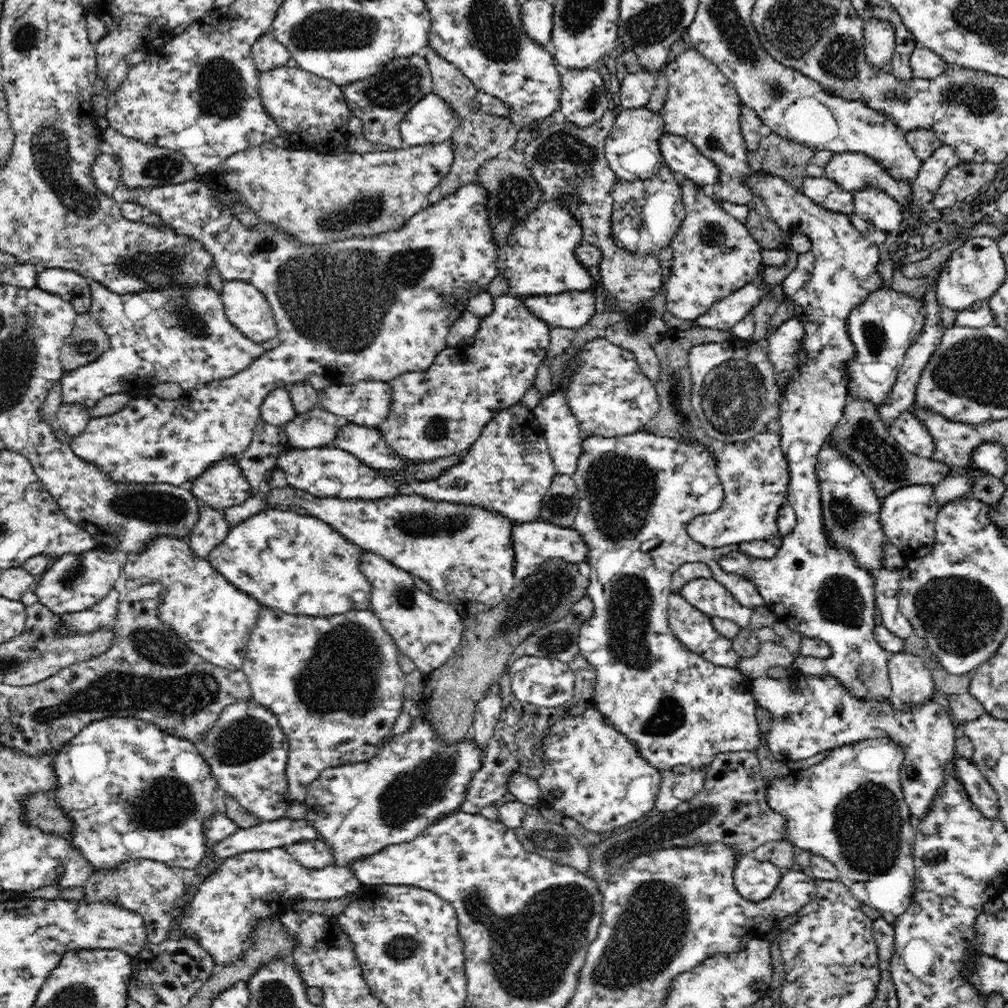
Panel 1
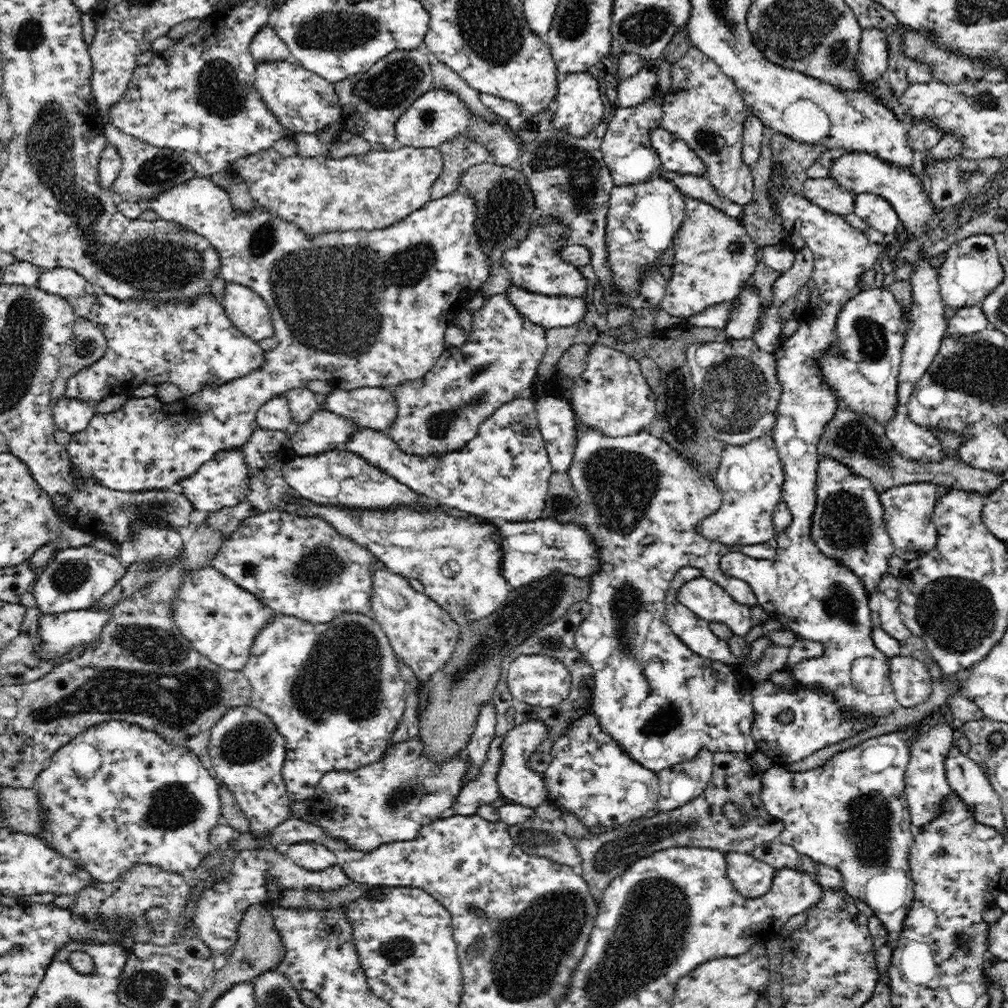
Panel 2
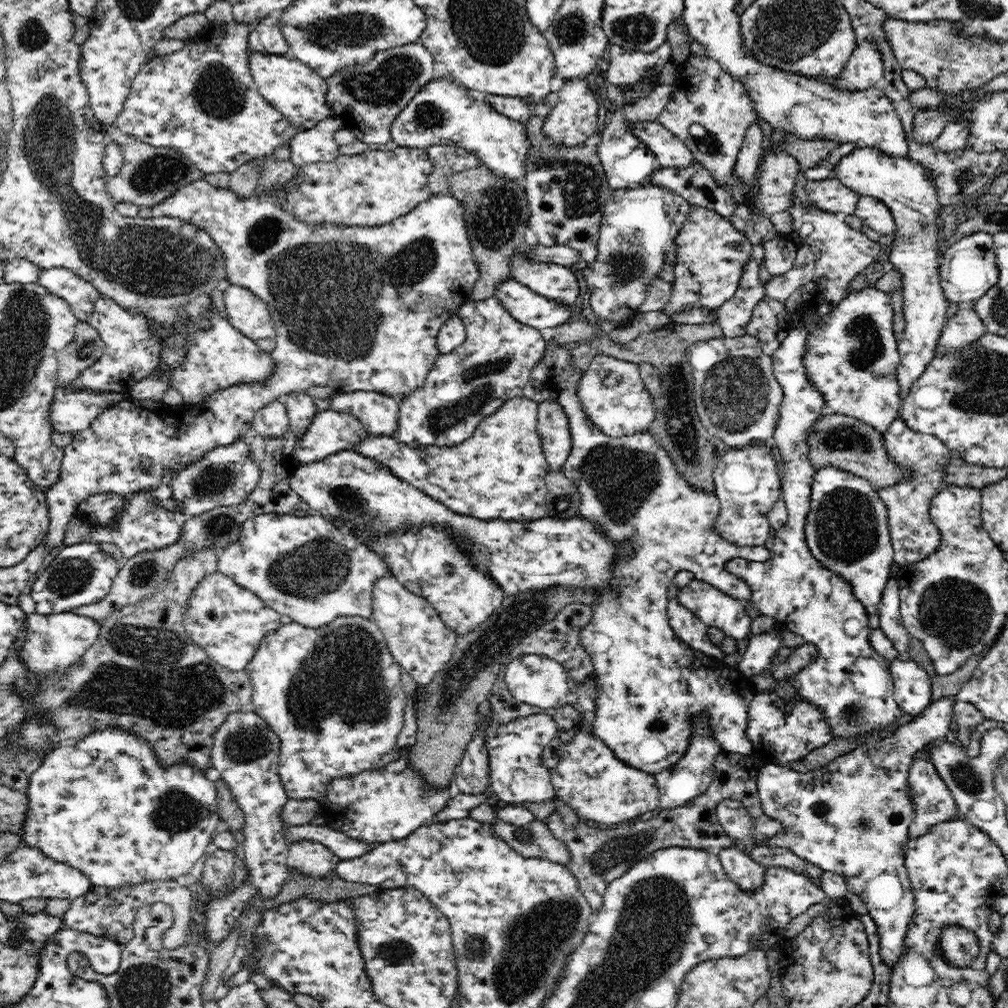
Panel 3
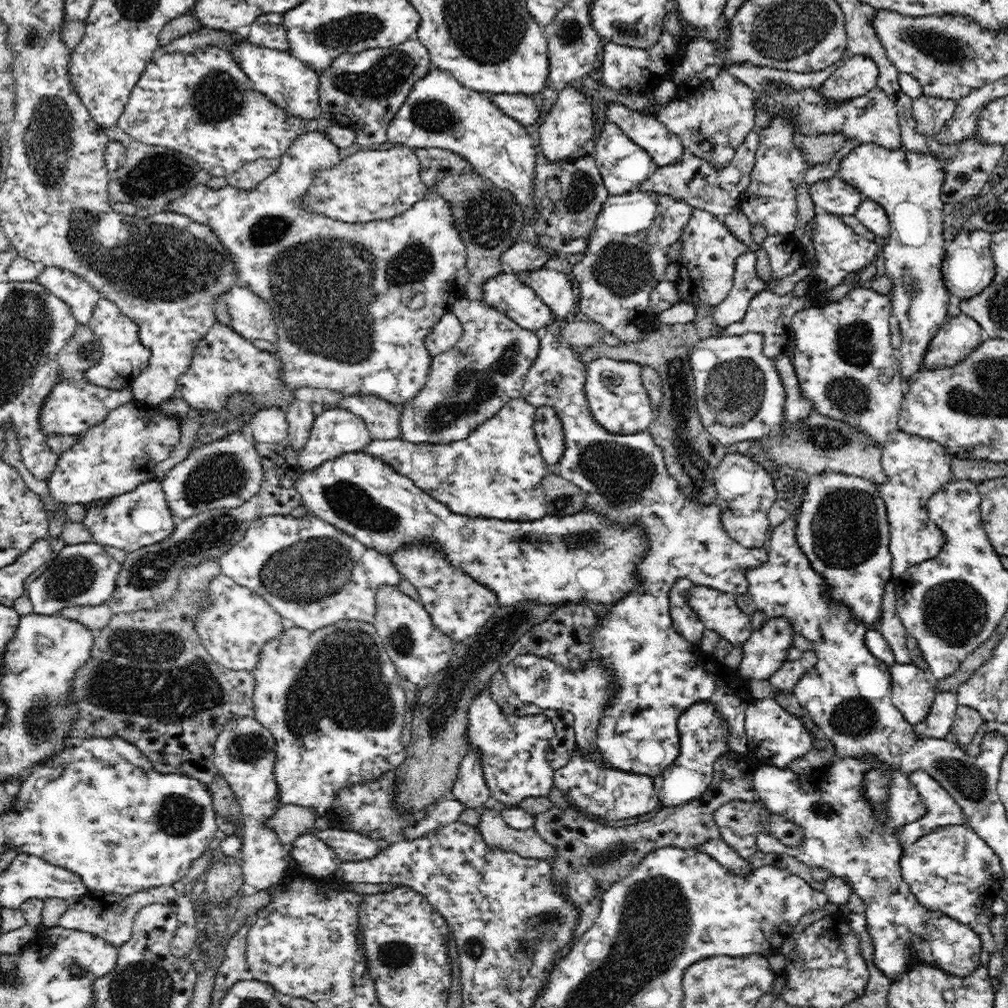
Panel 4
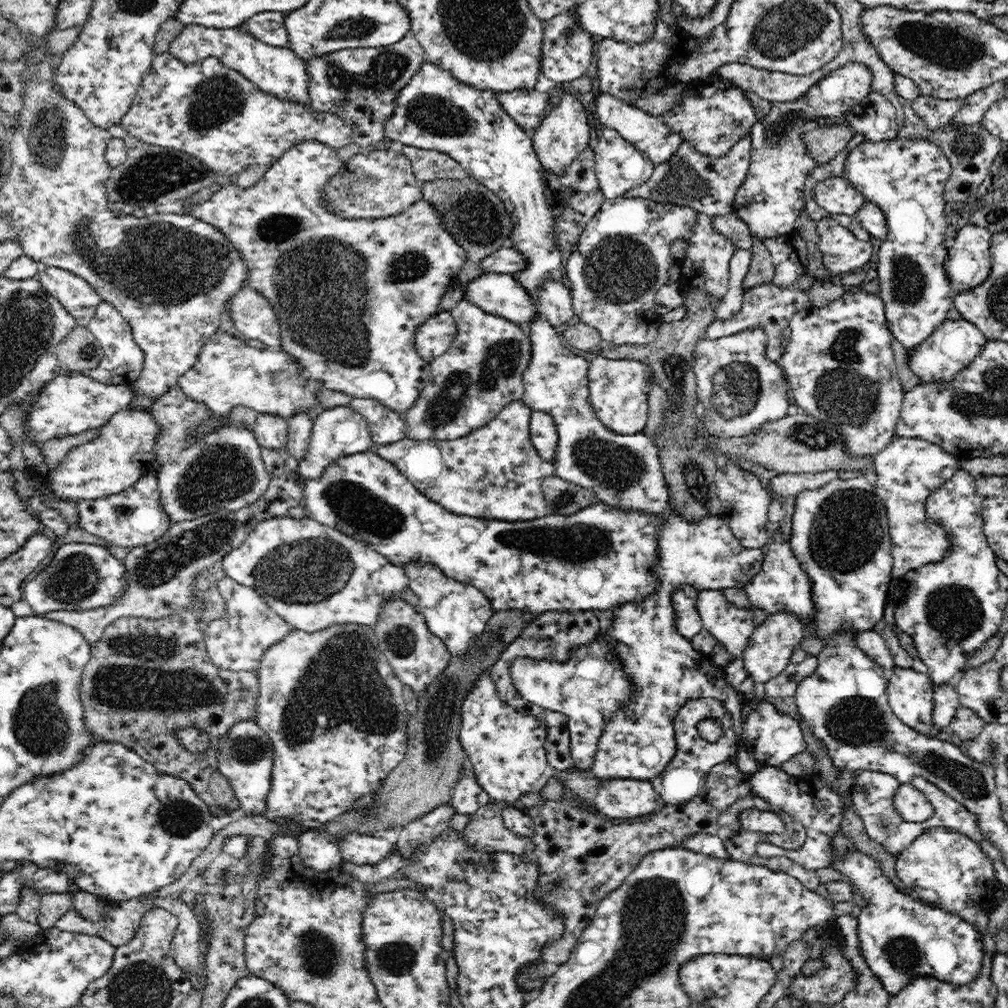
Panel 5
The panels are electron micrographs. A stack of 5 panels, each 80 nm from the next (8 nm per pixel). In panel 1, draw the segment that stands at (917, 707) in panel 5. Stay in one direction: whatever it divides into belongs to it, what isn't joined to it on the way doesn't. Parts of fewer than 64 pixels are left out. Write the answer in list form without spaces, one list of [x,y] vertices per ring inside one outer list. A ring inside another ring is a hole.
[[[904,650],[892,653],[887,664],[891,691],[906,704],[920,704],[933,696],[935,684],[919,656]]]

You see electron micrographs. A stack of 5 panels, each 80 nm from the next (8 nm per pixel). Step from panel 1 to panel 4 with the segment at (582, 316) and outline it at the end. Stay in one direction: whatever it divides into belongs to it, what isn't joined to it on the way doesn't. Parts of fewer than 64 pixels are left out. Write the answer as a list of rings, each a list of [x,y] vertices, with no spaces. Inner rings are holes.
[[[512,272],[500,273],[495,277],[488,278],[482,285],[482,301],[488,301],[500,312],[508,315],[516,324],[522,328],[531,329],[536,332],[538,328],[548,327],[556,321],[556,313],[550,305],[543,301],[526,283],[520,280],[519,276]]]

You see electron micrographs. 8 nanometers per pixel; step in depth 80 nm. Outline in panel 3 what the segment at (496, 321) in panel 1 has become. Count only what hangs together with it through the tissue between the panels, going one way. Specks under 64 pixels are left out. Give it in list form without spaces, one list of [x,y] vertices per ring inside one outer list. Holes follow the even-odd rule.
[[[492,296],[484,300],[470,300],[463,302],[456,315],[460,317],[461,321],[464,323],[467,332],[466,340],[464,340],[460,346],[454,348],[454,350],[444,354],[440,353],[439,359],[435,362],[435,367],[432,368],[431,372],[427,375],[425,384],[422,385],[421,388],[414,389],[408,397],[399,401],[399,422],[397,425],[397,432],[393,437],[412,448],[430,447],[432,445],[437,447],[455,447],[457,444],[463,443],[467,438],[472,437],[478,424],[480,424],[484,418],[496,412],[496,410],[508,400],[516,397],[524,397],[523,391],[526,384],[528,384],[528,380],[531,379],[532,370],[534,370],[534,368],[544,358],[544,353],[546,352],[546,341],[540,334],[539,329],[532,328],[531,326],[522,324],[520,321],[516,320],[515,317],[507,311],[507,308],[504,308],[502,300],[499,300],[499,297]]]

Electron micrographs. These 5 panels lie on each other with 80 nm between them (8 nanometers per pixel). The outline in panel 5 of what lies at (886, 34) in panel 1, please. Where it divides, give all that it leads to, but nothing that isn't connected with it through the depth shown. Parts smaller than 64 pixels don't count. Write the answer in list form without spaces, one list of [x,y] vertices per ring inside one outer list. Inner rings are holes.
[[[848,63],[840,68],[833,70],[829,75],[821,78],[804,96],[793,101],[773,104],[770,112],[761,120],[757,120],[750,129],[749,137],[751,138],[751,163],[746,178],[737,188],[732,214],[739,216],[749,228],[750,234],[755,238],[763,241],[766,238],[773,238],[794,231],[794,222],[798,220],[806,199],[804,199],[805,180],[808,174],[818,165],[807,154],[804,141],[800,136],[806,129],[813,127],[812,120],[817,117],[842,116],[848,112],[852,106],[868,96],[872,91],[872,73],[866,65],[862,63]]]

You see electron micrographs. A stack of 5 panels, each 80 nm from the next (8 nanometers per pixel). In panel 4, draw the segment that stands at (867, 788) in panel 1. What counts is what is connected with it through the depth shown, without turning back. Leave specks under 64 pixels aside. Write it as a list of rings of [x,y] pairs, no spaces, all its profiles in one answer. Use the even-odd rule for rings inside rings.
[[[935,693],[932,706],[924,720],[912,725],[913,736],[920,739],[944,739],[951,732],[958,706],[957,693]],[[860,753],[856,757],[844,756],[832,761],[830,768],[823,766],[807,775],[795,774],[788,767],[778,768],[764,764],[757,766],[753,780],[758,800],[764,804],[769,814],[784,815],[784,818],[796,823],[803,835],[800,845],[786,846],[779,838],[762,833],[757,839],[757,851],[792,856],[810,868],[826,868],[834,876],[846,881],[846,884],[852,887],[854,893],[867,905],[863,915],[866,917],[869,937],[874,944],[873,963],[890,981],[894,982],[904,972],[920,964],[920,961],[916,960],[921,960],[928,966],[947,970],[948,975],[968,977],[973,974],[973,970],[982,959],[981,938],[968,925],[922,907],[917,903],[908,882],[904,881],[903,870],[900,867],[904,850],[899,834],[900,828],[920,818],[925,813],[925,806],[909,781],[908,775],[900,767],[896,769],[890,765],[888,772],[894,778],[888,796],[888,812],[886,812],[890,820],[886,820],[886,824],[882,820],[878,822],[872,814],[873,806],[870,797],[866,797],[866,774],[870,772],[870,768],[878,768],[876,766],[878,761],[880,759],[874,753],[871,755]]]

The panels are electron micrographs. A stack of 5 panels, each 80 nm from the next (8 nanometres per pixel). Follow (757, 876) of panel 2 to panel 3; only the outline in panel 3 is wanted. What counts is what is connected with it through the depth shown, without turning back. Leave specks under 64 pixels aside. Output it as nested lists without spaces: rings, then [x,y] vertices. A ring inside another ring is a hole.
[[[726,848],[715,851],[720,858],[726,875],[738,883],[740,889],[752,891],[763,886],[767,879],[767,867],[754,863],[749,854],[739,848]]]

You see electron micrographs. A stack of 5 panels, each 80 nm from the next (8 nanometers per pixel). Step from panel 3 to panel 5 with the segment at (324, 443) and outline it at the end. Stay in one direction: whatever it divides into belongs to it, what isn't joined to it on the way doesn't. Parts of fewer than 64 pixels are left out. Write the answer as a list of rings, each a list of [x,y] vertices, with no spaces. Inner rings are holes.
[[[337,406],[331,409],[321,409],[313,415],[313,430],[308,444],[308,452],[298,461],[299,473],[303,479],[316,480],[324,472],[328,464],[339,460],[340,456],[371,451],[373,444],[368,424],[364,416],[352,410],[352,407]]]

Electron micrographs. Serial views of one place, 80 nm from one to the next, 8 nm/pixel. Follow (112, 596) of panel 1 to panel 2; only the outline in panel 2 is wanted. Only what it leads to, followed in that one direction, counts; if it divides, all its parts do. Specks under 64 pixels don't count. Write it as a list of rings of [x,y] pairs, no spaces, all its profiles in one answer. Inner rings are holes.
[[[97,607],[79,611],[44,614],[40,620],[40,631],[44,644],[40,648],[42,657],[59,659],[77,643],[98,640],[104,625],[111,619],[110,607]]]

